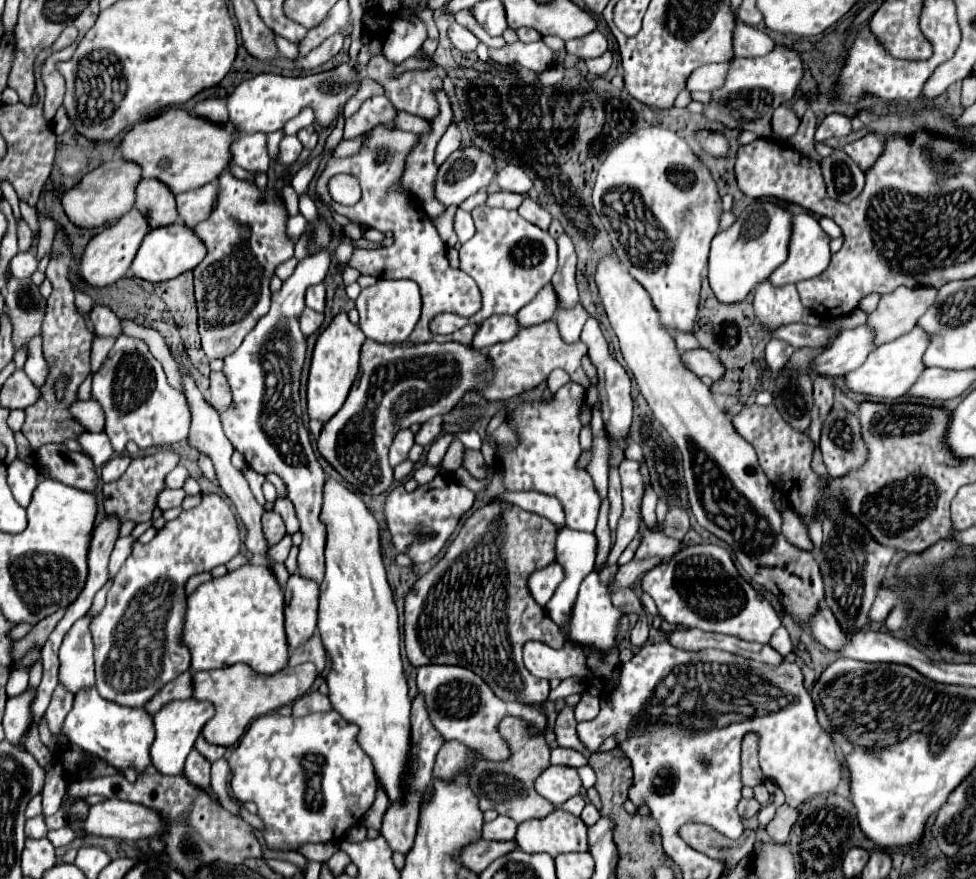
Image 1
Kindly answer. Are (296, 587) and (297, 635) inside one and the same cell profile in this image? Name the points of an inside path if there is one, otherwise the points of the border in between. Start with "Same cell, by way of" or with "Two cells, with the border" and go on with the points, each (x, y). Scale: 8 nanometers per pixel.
Same cell, by way of (293, 634)

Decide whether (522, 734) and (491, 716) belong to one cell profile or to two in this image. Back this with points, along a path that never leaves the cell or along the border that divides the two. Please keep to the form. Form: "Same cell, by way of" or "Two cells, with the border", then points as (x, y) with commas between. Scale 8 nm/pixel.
Two cells, with the border (445, 741), (461, 741), (488, 761), (505, 761), (509, 757), (509, 747), (498, 733), (497, 728), (500, 721), (507, 717)

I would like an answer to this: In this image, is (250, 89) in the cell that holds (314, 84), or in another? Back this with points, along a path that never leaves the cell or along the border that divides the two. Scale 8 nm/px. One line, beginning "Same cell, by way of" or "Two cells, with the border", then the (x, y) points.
Same cell, by way of (258, 84)

